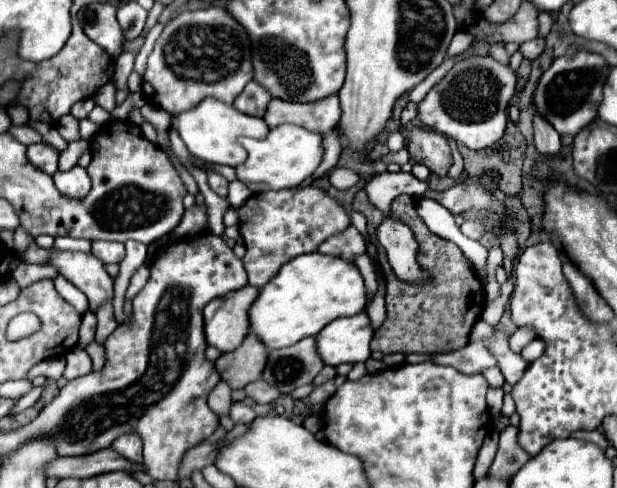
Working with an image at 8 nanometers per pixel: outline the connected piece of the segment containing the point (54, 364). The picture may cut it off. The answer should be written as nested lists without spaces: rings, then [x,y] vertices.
[[[51,357],[51,359],[45,359],[45,361],[37,363],[29,371],[29,379],[37,377],[37,375],[45,375],[47,379],[57,381],[63,375],[63,369],[65,369],[65,357]]]

